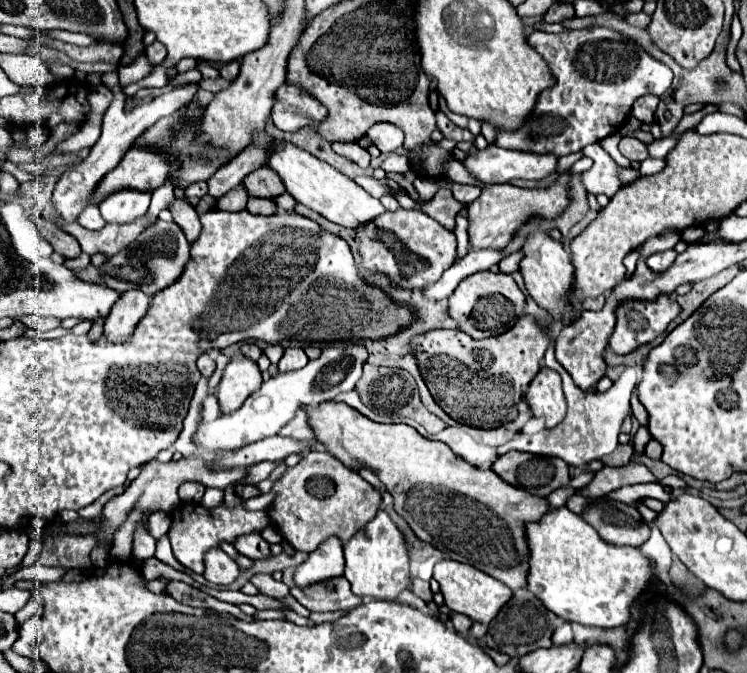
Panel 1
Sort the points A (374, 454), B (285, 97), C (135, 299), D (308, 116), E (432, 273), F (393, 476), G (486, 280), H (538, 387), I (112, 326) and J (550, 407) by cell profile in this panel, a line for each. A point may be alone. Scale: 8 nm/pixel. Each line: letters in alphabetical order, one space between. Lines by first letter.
A F
B D
C I
E
G
H J

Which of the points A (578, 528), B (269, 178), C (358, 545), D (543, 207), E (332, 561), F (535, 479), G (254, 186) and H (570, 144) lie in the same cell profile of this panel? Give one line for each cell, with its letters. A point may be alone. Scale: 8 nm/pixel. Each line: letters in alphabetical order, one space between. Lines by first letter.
A
B G
C
D
E
F
H

